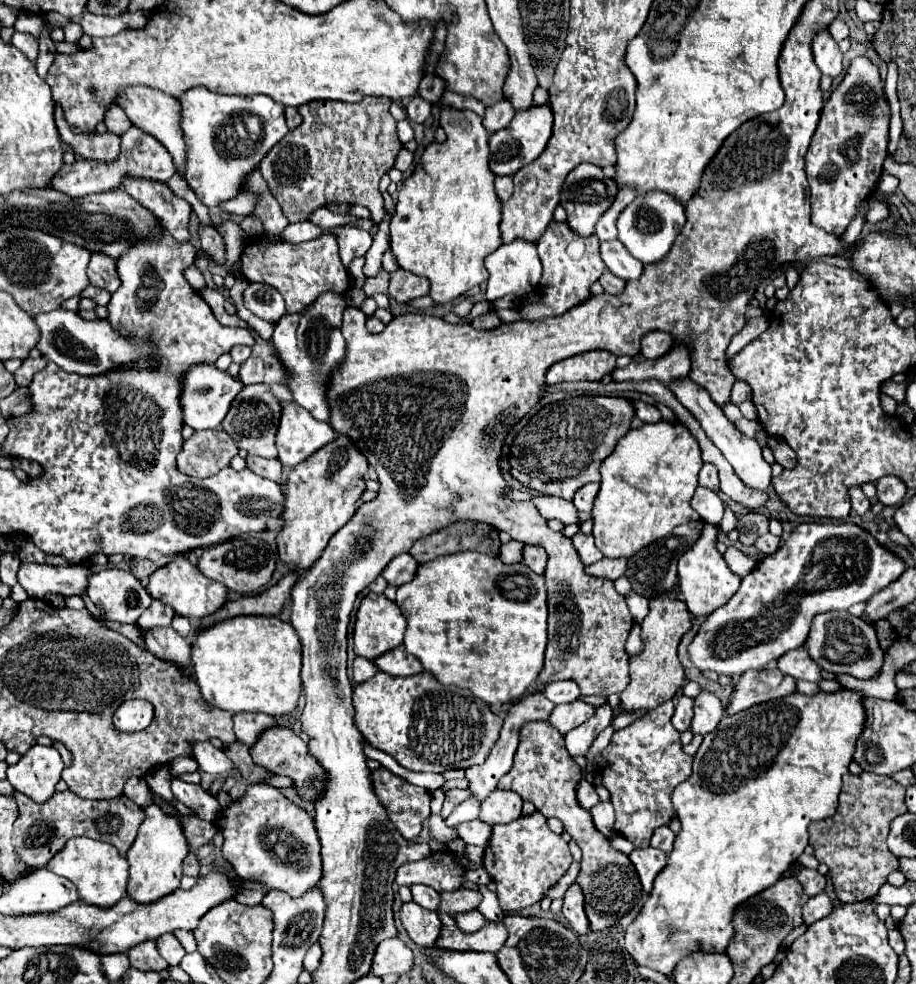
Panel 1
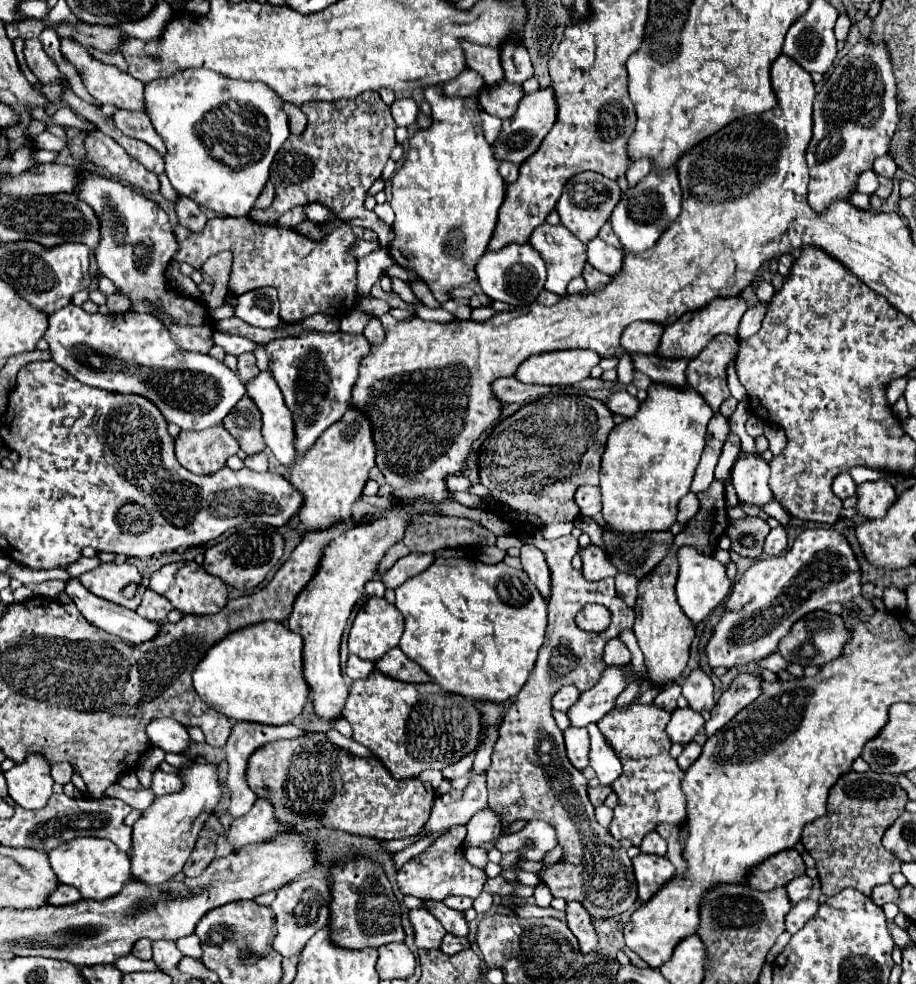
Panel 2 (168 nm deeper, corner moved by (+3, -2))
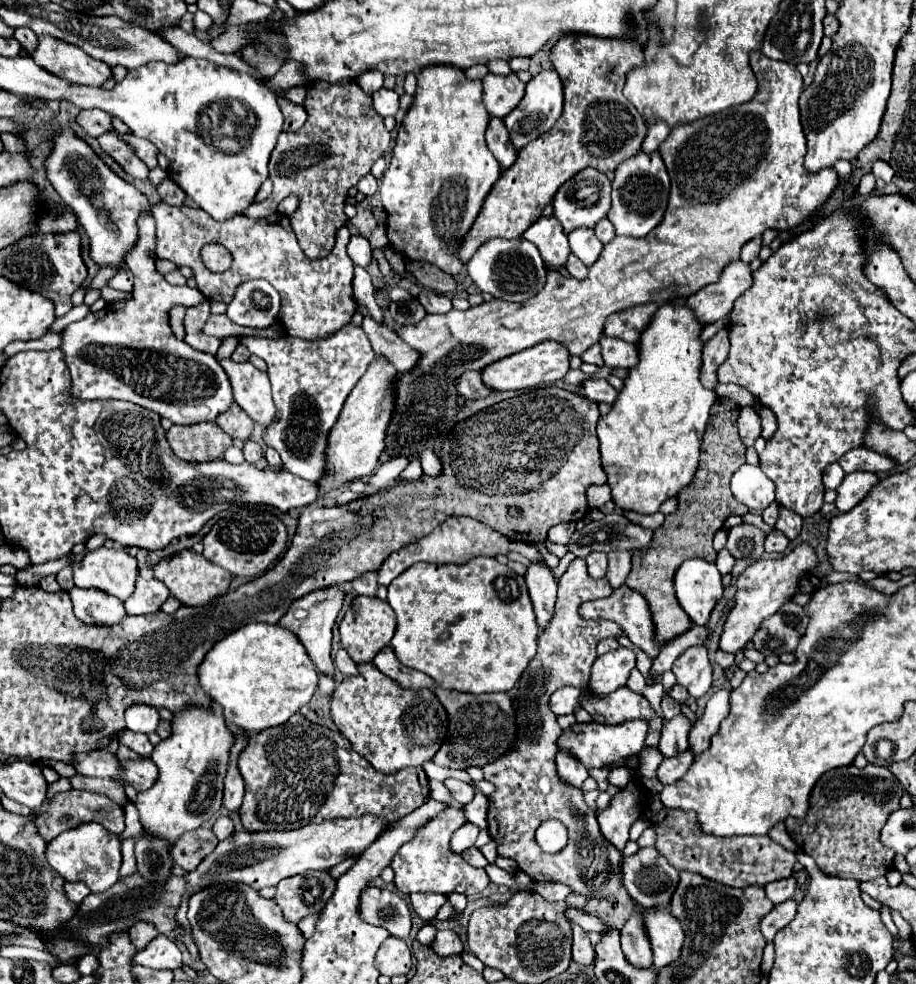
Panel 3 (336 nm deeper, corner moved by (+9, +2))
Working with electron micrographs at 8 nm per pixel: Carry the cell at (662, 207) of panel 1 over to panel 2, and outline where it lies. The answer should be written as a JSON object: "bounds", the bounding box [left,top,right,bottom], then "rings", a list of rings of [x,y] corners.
{"bounds":[611,172,681,252],"rings":[[[677,172],[647,174],[641,184],[627,190],[611,214],[611,226],[627,252],[645,252],[655,246],[663,230],[667,230],[681,214],[681,188]]]}

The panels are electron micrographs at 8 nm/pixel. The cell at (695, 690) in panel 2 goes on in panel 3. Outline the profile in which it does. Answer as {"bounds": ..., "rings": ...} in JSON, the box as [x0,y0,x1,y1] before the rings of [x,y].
{"bounds":[673,646,713,698],"rings":[[[691,646],[681,652],[673,664],[677,684],[685,686],[693,698],[701,698],[709,692],[713,682],[713,668],[705,646]]]}

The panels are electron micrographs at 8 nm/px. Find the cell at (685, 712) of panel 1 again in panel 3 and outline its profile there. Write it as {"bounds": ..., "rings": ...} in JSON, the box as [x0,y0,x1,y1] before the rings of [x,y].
{"bounds":[659,714,691,758],"rings":[[[679,714],[673,720],[663,724],[661,740],[659,740],[659,750],[661,750],[663,758],[679,756],[689,748],[689,742],[687,742],[689,730],[691,730],[691,722],[683,714]]]}

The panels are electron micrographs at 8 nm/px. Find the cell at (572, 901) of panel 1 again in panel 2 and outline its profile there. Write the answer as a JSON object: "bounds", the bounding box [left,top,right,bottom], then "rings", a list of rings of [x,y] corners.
{"bounds":[565,902,597,954],"rings":[[[567,902],[565,914],[567,914],[567,926],[577,936],[581,952],[585,954],[585,952],[595,950],[597,934],[593,930],[593,920],[587,914],[587,910],[579,902]]]}

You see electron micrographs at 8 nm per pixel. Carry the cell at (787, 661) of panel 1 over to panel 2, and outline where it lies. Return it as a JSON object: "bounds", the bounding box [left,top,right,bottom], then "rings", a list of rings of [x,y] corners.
{"bounds":[759,652,789,672],"rings":[[[775,652],[775,654],[767,656],[765,660],[761,660],[759,666],[761,666],[761,668],[767,668],[767,670],[771,670],[771,672],[781,672],[781,670],[787,670],[789,662],[783,660],[783,656],[779,656],[779,654]]]}

